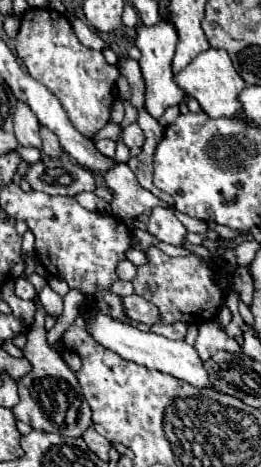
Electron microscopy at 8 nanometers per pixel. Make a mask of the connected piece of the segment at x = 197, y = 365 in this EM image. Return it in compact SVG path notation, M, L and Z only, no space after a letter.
M97 315L95 321L89 323L89 333L97 339L97 343L101 343L103 347L119 353L123 359L135 361L139 365L145 365L149 369L157 369L163 373L169 373L177 379L187 381L193 387L211 387L211 381L207 379L207 371L203 371L203 361L199 359L195 347L187 345L185 341L171 341L163 335L157 333L143 333L137 327L131 327L129 323L121 323L115 321L109 315Z

